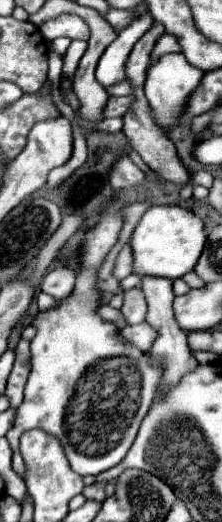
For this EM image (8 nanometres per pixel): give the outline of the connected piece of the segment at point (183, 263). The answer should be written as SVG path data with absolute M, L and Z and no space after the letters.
M153 205L141 217L137 229L133 231L131 245L133 245L133 259L135 259L135 273L145 275L151 273L155 277L177 279L185 273L193 271L197 259L205 247L205 223L193 211L181 205Z

